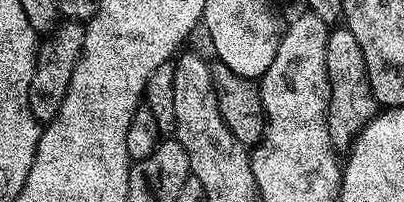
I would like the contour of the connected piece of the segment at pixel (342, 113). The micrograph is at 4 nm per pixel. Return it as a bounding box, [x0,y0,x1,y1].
[326,28,378,152]

